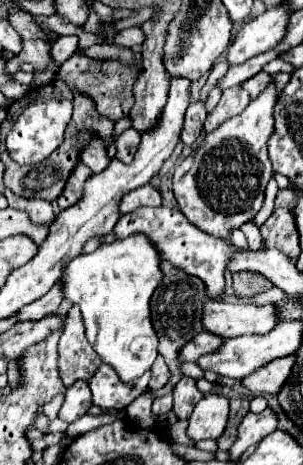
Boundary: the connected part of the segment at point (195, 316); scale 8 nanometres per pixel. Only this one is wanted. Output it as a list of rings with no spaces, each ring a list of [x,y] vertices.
[[[161,261],[161,269],[163,269],[163,281],[159,283],[159,289],[155,289],[155,293],[151,297],[151,323],[153,323],[153,329],[159,337],[159,355],[163,355],[163,359],[167,361],[167,365],[171,369],[171,381],[163,389],[155,391],[157,397],[169,395],[173,385],[181,379],[179,349],[185,343],[189,343],[197,333],[203,331],[201,315],[203,315],[203,303],[205,303],[205,285],[203,285],[203,281],[183,273],[181,269],[175,269],[167,261]]]

